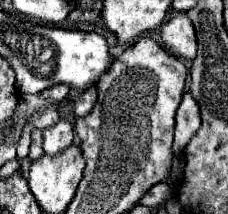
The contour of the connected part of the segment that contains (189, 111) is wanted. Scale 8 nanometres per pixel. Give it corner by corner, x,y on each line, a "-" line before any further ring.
186,91
182,95
180,107
176,111
176,133
174,133
174,155
180,155
186,147
186,143
196,135
200,129
200,105
198,101

